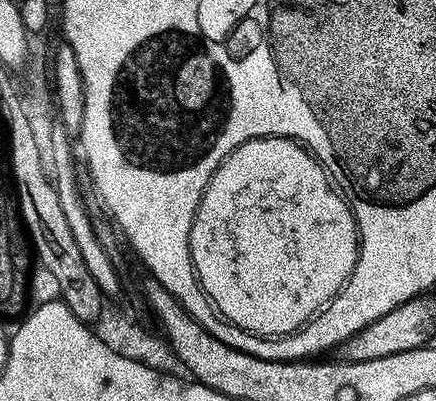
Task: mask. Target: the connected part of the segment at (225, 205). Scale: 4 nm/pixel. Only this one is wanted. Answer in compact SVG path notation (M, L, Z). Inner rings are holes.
M252 138L249 142L239 144L221 161L219 168L215 168L215 172L199 200L199 208L195 212L195 220L191 224L189 247L193 257L193 267L201 282L201 287L205 289L205 295L212 300L218 314L225 321L252 334L284 336L301 329L318 310L323 309L345 287L345 281L351 276L357 263L359 235L357 221L353 218L353 209L335 189L324 166L301 143L294 142L292 138Z

